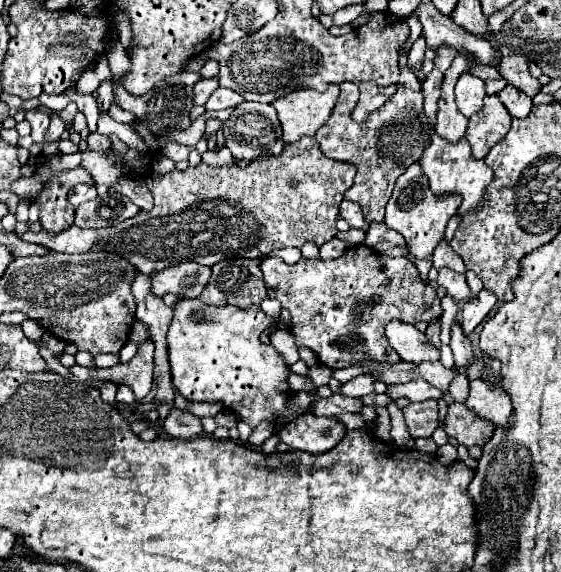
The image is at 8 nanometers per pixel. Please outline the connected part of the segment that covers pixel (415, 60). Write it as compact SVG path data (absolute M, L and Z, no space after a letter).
M420 36L416 42L414 42L414 46L412 46L412 50L410 50L410 54L408 54L408 66L416 72L416 76L420 76L422 80L424 80L424 74L420 72L420 64L422 64L422 60L424 60L424 50L426 50L426 42L424 42L424 38Z

